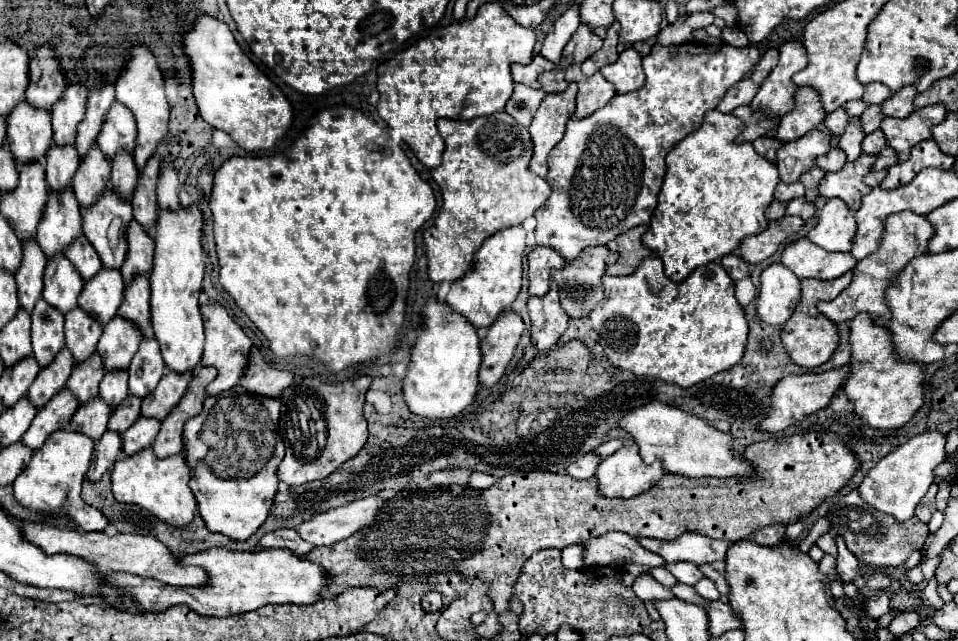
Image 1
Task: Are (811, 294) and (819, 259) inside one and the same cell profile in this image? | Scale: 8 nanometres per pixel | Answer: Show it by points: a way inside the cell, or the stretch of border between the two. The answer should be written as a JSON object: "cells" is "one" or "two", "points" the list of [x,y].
{"cells":"two","points":[[801,280],[809,278],[819,280],[832,280],[837,279],[838,277],[843,277],[846,273],[849,273],[852,270]]}

